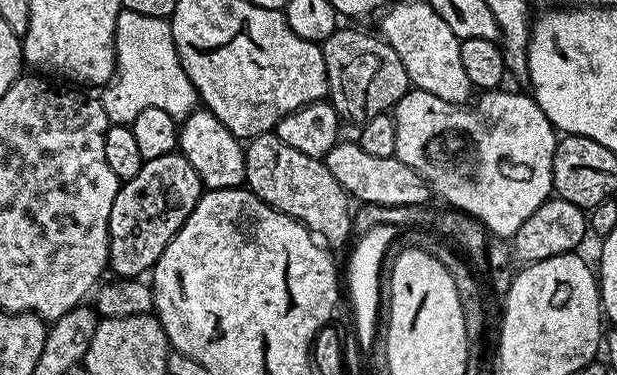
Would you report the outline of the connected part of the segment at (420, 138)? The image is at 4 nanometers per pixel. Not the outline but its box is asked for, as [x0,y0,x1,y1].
[394,90,559,238]

